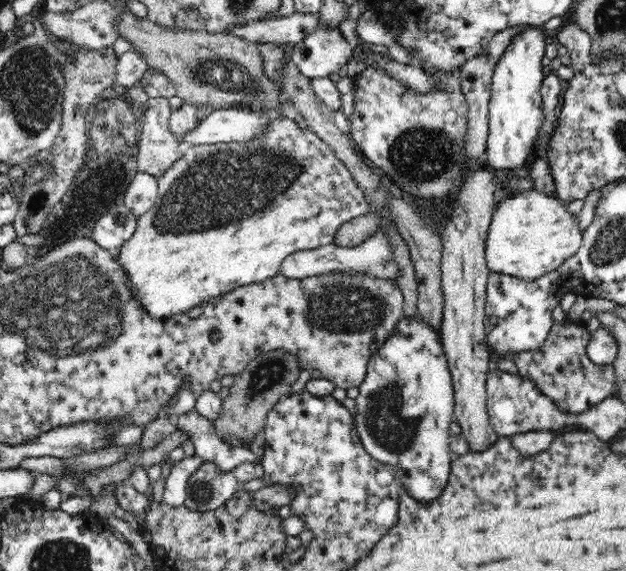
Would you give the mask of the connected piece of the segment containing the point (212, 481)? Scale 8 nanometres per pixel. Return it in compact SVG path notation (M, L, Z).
M204 461L188 478L185 506L198 512L216 510L234 496L239 483L233 471L220 470L217 464Z

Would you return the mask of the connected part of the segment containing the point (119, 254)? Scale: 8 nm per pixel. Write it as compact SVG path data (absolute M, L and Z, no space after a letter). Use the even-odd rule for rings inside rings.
M288 117L274 119L265 133L250 142L238 143L217 143L202 144L191 147L185 151L184 158L180 158L174 168L164 172L164 176L157 180L158 194L155 205L147 214L137 218L136 231L130 240L124 242L116 252L116 261L122 267L124 276L129 282L133 299L138 303L140 310L144 309L152 319L163 321L172 318L175 314L188 313L192 308L206 305L206 303L222 293L232 292L240 286L260 284L279 274L281 264L290 254L312 250L321 246L332 244L336 230L340 226L371 212L370 204L365 194L359 190L358 184L354 181L352 174L331 150L331 147L324 143L318 135L310 129L301 130L296 123Z

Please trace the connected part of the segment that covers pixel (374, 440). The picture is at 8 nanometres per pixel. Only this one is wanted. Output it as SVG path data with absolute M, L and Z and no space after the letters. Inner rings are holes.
M420 314L405 316L396 322L386 342L369 358L366 376L360 386L352 414L360 443L374 460L393 466L396 476L418 502L436 500L450 474L454 454L450 448L449 428L455 422L454 389L448 359L438 330L434 330Z

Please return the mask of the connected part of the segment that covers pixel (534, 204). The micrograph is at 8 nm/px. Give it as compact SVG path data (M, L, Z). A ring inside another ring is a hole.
M537 190L516 192L513 196L500 200L493 214L485 242L485 259L491 272L500 272L524 280L536 280L564 264L566 259L574 256L581 247L583 231L578 226L578 217L570 214L568 204L556 195Z

